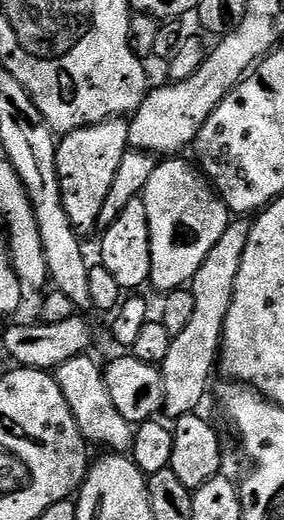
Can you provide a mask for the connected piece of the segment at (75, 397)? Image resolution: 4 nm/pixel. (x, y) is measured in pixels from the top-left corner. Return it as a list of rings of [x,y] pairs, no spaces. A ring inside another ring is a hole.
[[[82,354],[61,364],[53,377],[61,388],[61,396],[65,396],[65,404],[69,404],[69,412],[73,412],[73,420],[77,420],[77,428],[82,432],[84,441],[93,446],[103,446],[106,451],[126,455],[131,451],[135,430],[133,423],[117,412],[113,399],[109,397],[103,371],[104,367],[98,366],[91,356]]]

